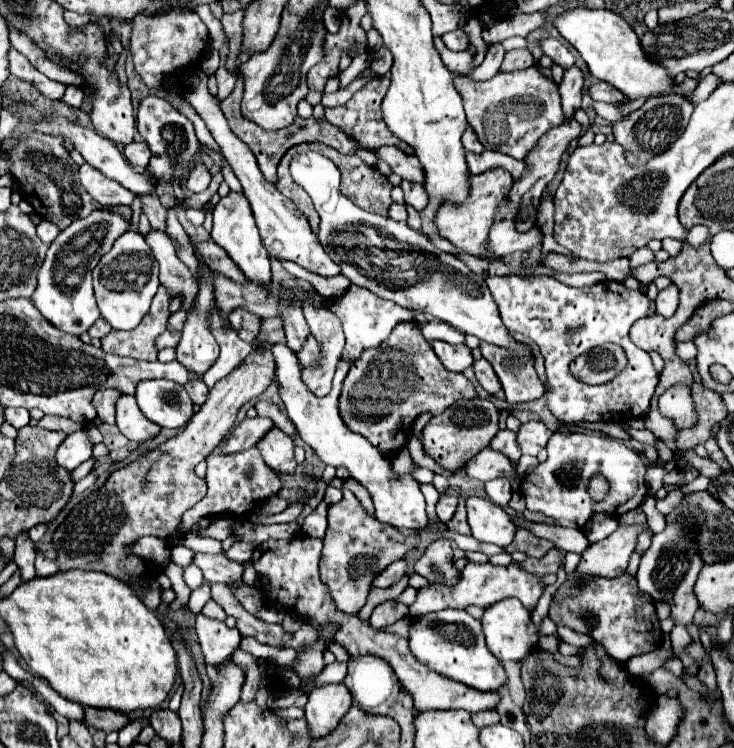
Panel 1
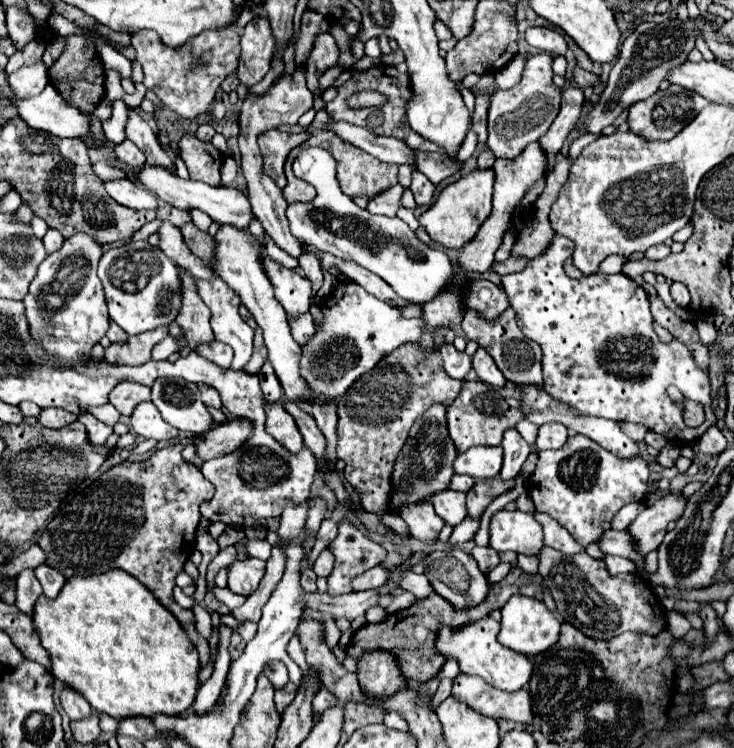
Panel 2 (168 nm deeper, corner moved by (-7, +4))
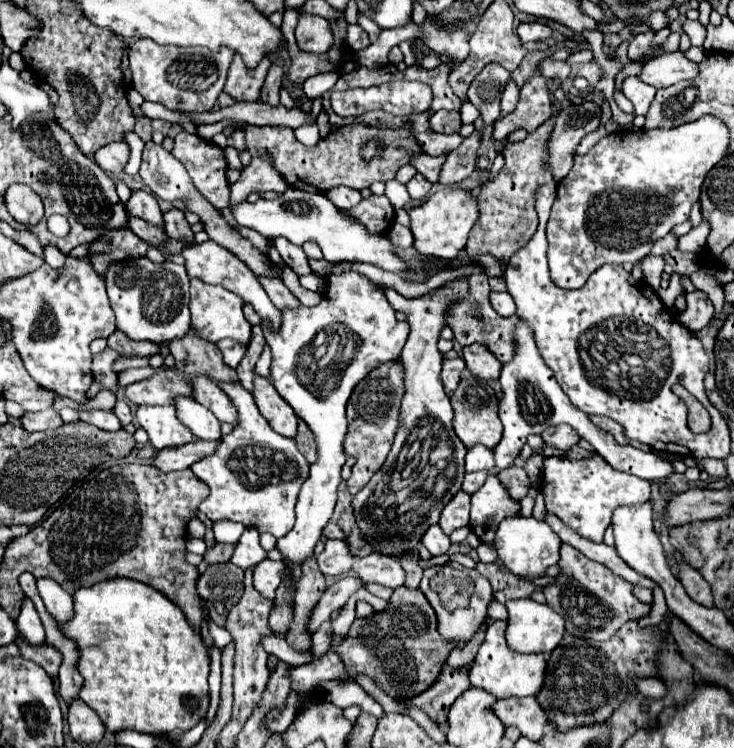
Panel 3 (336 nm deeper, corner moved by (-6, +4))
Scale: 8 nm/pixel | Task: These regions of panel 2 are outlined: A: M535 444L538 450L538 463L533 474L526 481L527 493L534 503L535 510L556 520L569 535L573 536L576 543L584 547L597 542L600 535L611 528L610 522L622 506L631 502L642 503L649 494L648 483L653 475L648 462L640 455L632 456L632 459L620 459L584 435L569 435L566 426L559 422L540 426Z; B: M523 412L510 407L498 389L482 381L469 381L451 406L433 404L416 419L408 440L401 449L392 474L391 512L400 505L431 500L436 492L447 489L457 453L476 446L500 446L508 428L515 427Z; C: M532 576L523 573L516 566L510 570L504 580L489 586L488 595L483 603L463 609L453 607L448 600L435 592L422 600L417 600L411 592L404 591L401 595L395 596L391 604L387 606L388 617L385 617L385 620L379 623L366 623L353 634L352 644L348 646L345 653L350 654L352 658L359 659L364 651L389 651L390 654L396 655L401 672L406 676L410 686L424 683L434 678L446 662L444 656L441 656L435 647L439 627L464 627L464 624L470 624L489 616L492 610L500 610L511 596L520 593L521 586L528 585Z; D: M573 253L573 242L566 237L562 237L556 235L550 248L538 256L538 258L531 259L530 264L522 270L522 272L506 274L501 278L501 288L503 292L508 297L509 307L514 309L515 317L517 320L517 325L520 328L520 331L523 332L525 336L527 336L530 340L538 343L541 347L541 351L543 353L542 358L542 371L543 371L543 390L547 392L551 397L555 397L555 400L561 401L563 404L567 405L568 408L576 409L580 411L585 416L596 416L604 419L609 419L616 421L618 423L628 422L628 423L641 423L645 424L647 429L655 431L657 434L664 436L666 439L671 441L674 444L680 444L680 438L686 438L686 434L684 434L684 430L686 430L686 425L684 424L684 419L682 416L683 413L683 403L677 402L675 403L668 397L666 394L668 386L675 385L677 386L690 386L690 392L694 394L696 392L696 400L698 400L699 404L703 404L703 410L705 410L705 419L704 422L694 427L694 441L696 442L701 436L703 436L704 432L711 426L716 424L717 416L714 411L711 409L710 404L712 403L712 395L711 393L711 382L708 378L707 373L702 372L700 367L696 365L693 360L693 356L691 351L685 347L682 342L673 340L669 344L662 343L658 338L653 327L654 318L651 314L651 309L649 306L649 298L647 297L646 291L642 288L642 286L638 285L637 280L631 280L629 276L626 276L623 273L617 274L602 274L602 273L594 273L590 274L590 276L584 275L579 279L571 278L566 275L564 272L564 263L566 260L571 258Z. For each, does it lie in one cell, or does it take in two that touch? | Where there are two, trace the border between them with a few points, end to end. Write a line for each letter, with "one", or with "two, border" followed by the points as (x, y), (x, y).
A: two, border (569, 435), (559, 447), (538, 451)
B: two, border (447, 407), (445, 410), (447, 434), (457, 452)
C: two, border (416, 600), (408, 607), (388, 615)
D: one

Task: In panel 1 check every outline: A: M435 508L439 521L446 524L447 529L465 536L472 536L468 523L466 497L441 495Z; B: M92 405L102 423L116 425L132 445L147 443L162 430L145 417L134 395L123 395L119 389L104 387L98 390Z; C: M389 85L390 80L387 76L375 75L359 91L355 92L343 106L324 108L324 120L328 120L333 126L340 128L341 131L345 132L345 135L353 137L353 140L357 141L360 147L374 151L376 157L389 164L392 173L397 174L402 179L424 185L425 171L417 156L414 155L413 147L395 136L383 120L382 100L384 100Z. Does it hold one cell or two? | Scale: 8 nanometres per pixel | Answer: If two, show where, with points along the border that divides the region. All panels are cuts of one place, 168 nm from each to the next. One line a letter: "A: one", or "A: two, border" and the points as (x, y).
A: two, border (458, 497), (454, 514), (446, 525)
B: two, border (124, 395), (115, 403), (116, 424)
C: two, border (374, 151), (378, 147), (392, 145), (413, 155)

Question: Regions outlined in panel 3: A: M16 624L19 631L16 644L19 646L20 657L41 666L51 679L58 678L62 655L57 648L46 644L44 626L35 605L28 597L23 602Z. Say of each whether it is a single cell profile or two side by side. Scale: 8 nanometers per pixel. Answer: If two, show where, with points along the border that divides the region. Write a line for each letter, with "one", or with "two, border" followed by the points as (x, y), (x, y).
A: two, border (18, 636), (31, 645), (45, 644)

